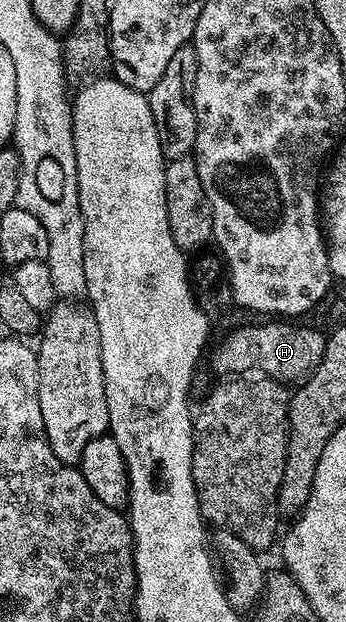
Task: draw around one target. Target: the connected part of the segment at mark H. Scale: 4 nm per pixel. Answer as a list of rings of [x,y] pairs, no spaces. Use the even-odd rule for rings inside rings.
[[[268,319],[265,325],[244,325],[241,329],[236,329],[220,346],[216,349],[212,361],[216,364],[216,369],[220,375],[244,375],[249,371],[259,371],[265,377],[273,377],[276,381],[285,383],[303,383],[308,380],[308,376],[318,367],[318,363],[324,354],[325,334],[319,333],[316,329],[307,329],[300,323],[289,323],[284,319]]]

